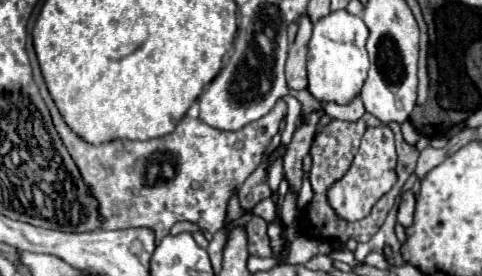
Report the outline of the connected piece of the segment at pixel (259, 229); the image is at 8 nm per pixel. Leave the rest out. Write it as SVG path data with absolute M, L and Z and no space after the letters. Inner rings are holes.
M252 216L252 220L246 224L248 244L252 256L266 256L266 222L262 218Z

